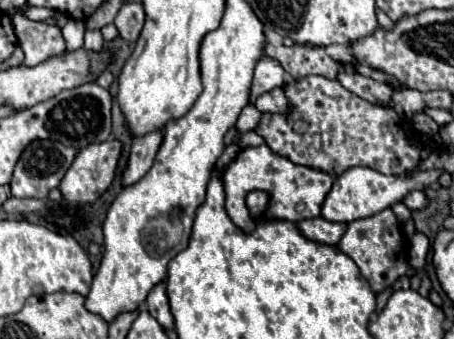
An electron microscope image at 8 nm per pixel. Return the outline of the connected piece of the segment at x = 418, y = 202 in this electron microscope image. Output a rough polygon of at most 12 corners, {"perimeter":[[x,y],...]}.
{"perimeter":[[413,191],[403,199],[411,211],[429,205],[423,191]]}

